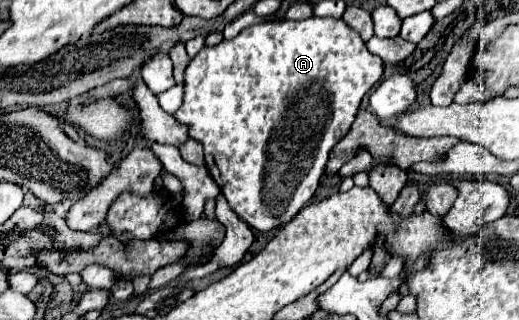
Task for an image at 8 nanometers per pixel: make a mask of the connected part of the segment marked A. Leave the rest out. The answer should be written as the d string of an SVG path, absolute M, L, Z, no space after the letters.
M308 17L302 21L264 21L258 25L250 25L242 29L234 39L226 41L222 39L214 47L202 47L200 53L190 59L186 71L184 71L184 99L174 113L176 121L188 127L188 137L202 143L204 147L204 159L206 159L206 169L212 175L212 179L218 183L222 195L228 199L232 211L244 219L250 227L262 233L270 233L272 229L280 229L286 223L290 223L298 211L312 199L320 177L324 175L324 167L328 161L330 149L350 131L350 125L360 109L362 97L380 81L382 77L382 59L374 53L370 53L362 41L362 37L350 29L342 19L332 19L332 17Z

